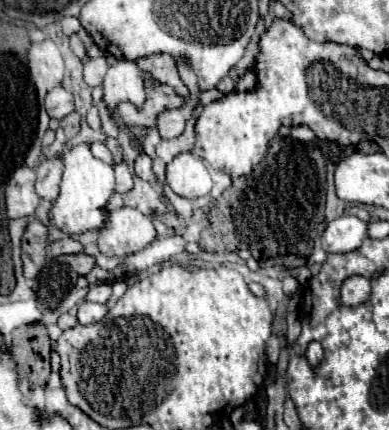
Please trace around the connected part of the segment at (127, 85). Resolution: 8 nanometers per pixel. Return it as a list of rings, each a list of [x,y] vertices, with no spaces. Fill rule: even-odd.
[[[122,59],[107,72],[107,77],[103,81],[103,101],[115,121],[121,123],[121,117],[117,113],[119,101],[135,101],[137,107],[145,103],[145,87],[139,79],[139,69],[136,64],[130,60]]]

